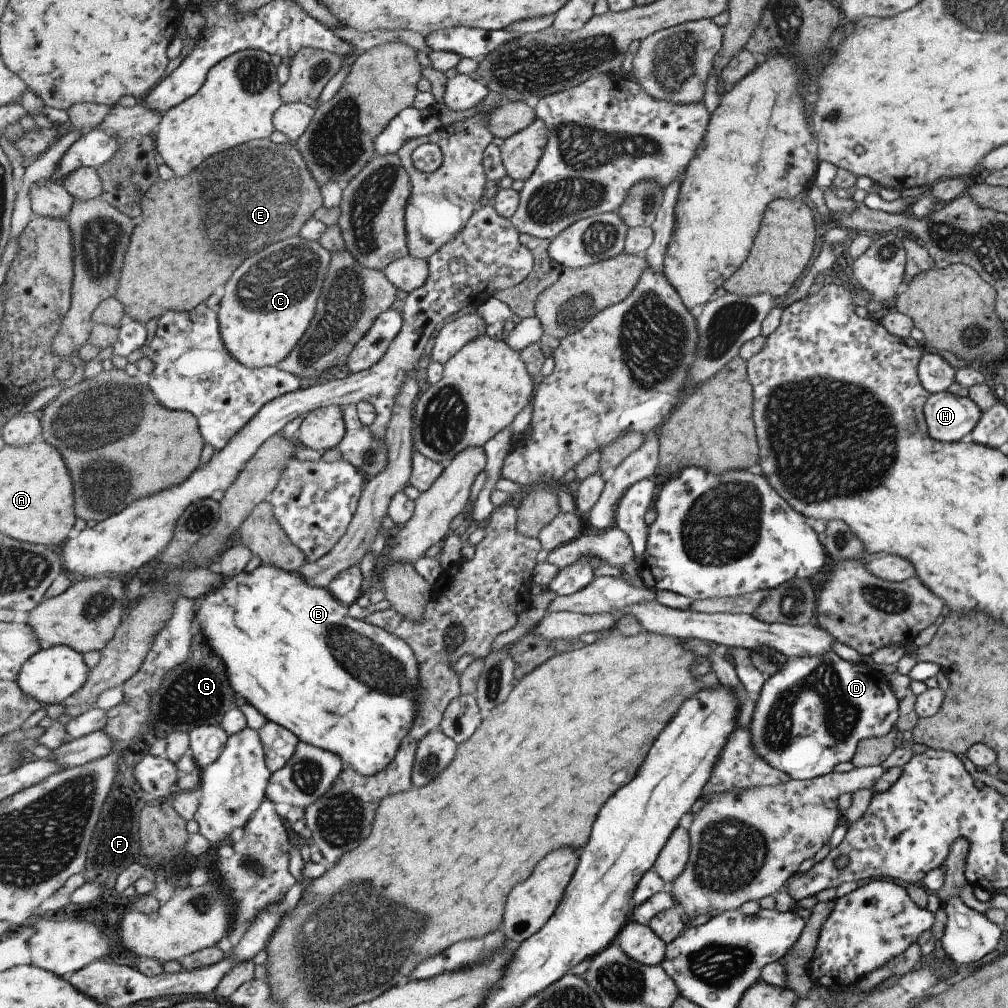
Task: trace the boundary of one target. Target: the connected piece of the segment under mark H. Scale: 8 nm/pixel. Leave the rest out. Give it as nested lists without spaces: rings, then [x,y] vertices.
[[[949,392],[930,394],[923,404],[923,418],[927,435],[935,441],[959,442],[975,428],[981,410],[967,398]]]

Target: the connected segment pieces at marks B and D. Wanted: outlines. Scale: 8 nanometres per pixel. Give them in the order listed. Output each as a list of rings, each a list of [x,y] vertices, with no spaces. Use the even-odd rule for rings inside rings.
[[[261,563],[259,568],[255,568],[255,572],[224,576],[223,582],[211,594],[197,599],[197,618],[201,622],[199,627],[203,630],[203,636],[207,638],[207,646],[215,650],[215,654],[227,666],[227,674],[235,692],[263,712],[269,721],[291,730],[307,744],[337,754],[345,770],[351,768],[361,776],[375,776],[381,770],[387,770],[387,766],[395,760],[403,742],[411,734],[411,728],[415,726],[415,718],[419,716],[419,660],[413,648],[403,638],[363,619],[353,618],[349,614],[349,606],[343,606],[327,588],[311,586],[299,572],[287,572],[283,568],[277,568],[275,564]]]
[[[833,651],[821,656],[787,657],[775,674],[765,677],[761,690],[754,697],[751,726],[747,726],[751,748],[763,762],[790,779],[813,779],[833,772],[835,765],[851,760],[859,742],[879,738],[893,730],[898,717],[898,701],[886,677],[863,662],[853,664],[841,660]]]

